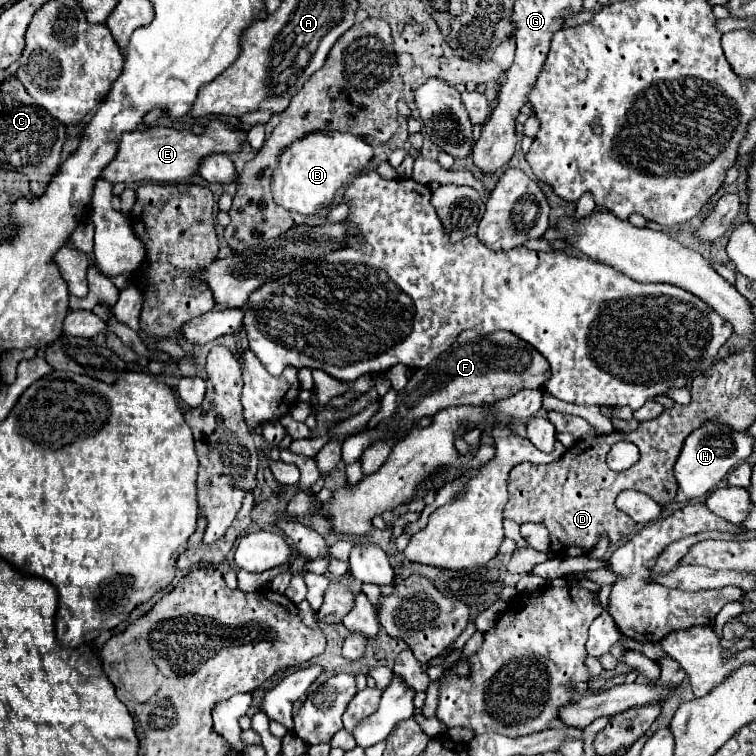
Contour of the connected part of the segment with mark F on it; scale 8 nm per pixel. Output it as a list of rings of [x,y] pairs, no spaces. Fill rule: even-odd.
[[[463,331],[455,343],[441,353],[431,365],[417,369],[397,395],[397,413],[401,427],[395,435],[403,435],[413,427],[413,421],[423,415],[435,415],[443,407],[451,405],[481,405],[495,403],[515,395],[519,389],[543,389],[551,377],[551,367],[543,355],[527,341],[515,337],[509,331],[495,331],[479,335],[475,331]]]

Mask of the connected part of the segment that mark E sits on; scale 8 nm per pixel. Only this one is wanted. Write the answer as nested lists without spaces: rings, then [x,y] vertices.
[[[209,121],[201,135],[191,131],[179,131],[171,127],[151,127],[151,129],[137,129],[133,133],[123,133],[121,145],[117,149],[115,159],[103,169],[105,179],[111,183],[131,183],[131,181],[157,181],[157,183],[171,183],[171,181],[187,181],[199,169],[199,163],[209,157],[211,153],[241,153],[243,145],[247,143],[247,133],[239,127],[233,127],[225,121]]]

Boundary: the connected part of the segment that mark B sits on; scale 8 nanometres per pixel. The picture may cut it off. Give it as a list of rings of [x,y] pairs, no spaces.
[[[311,133],[291,143],[279,157],[279,165],[271,179],[273,199],[289,213],[315,215],[319,209],[331,205],[335,193],[345,185],[345,181],[353,181],[353,177],[363,173],[371,159],[373,147],[355,135]]]

